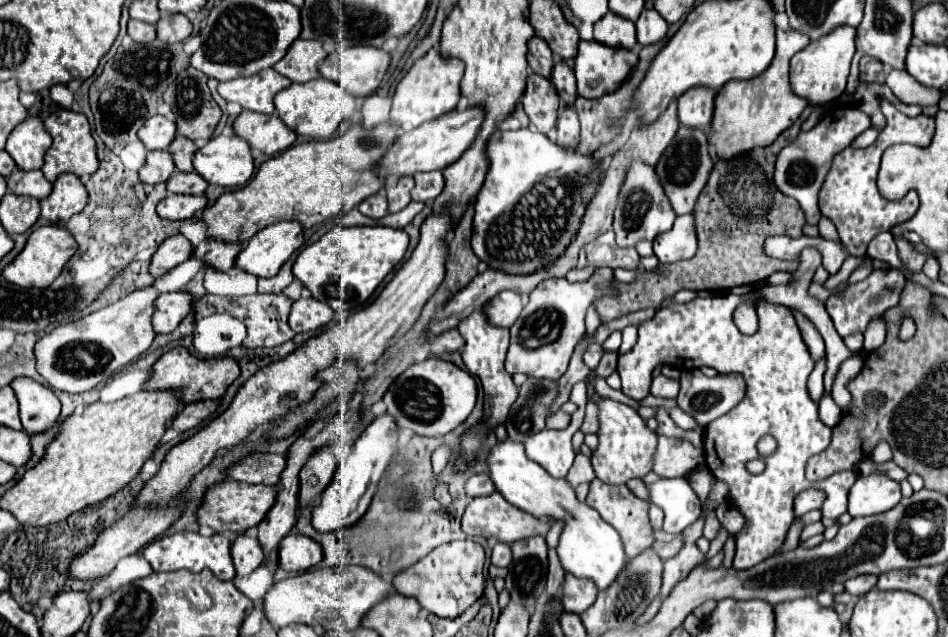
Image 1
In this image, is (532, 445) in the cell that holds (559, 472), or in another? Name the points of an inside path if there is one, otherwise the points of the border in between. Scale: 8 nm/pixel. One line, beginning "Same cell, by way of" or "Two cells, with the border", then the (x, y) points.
Same cell, by way of (549, 457)

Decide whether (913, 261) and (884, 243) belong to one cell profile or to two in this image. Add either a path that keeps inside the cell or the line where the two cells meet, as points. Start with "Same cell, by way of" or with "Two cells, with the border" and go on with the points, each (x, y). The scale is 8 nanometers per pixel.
Two cells, with the border (896, 237), (895, 242), (897, 245), (898, 257), (900, 258), (901, 264), (904, 264), (904, 267), (909, 271), (909, 274), (911, 276)

